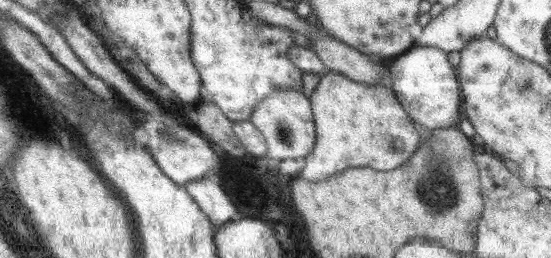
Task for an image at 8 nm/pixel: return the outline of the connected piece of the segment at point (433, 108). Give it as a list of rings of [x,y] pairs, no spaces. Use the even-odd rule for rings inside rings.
[[[415,46],[393,61],[389,69],[389,87],[395,91],[411,118],[433,131],[457,125],[461,119],[462,91],[459,91],[457,76],[447,61],[446,51],[431,46]]]

